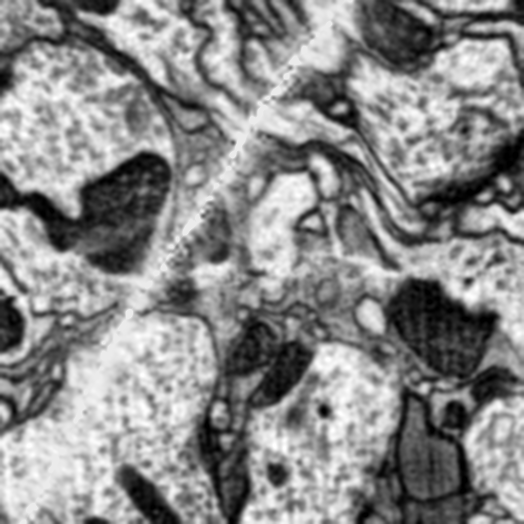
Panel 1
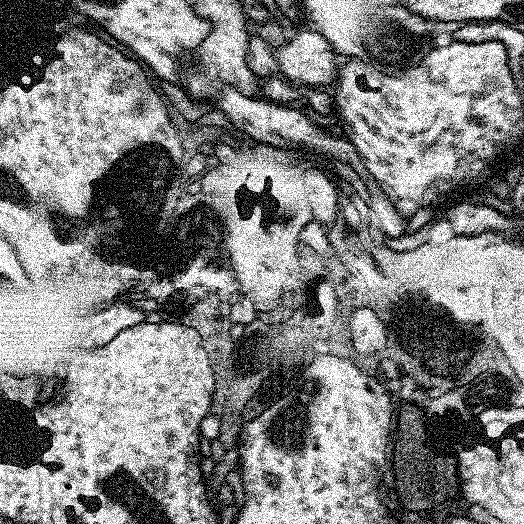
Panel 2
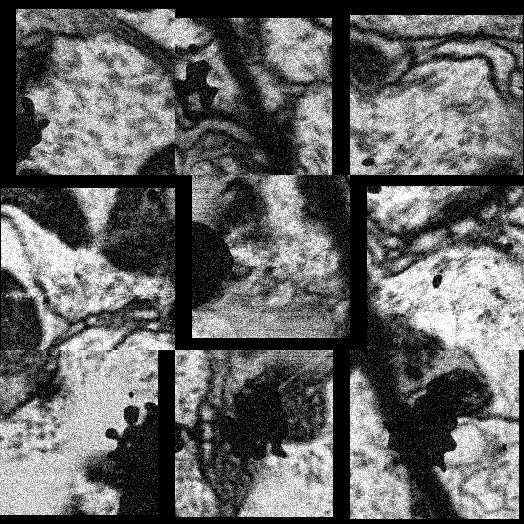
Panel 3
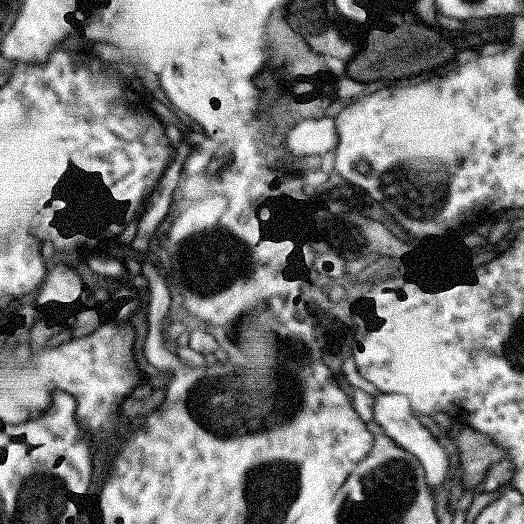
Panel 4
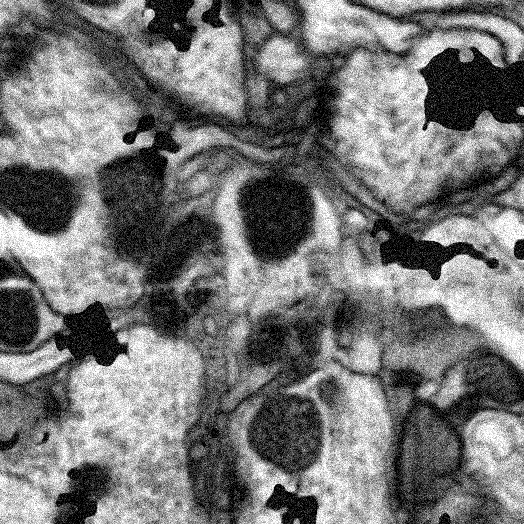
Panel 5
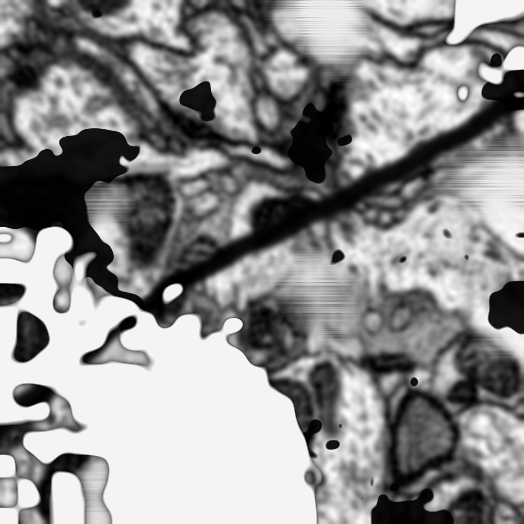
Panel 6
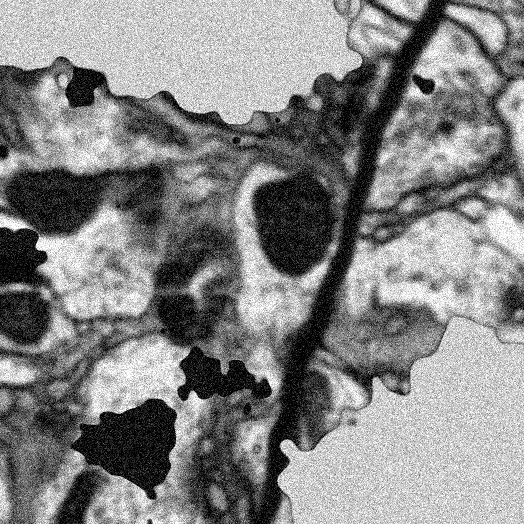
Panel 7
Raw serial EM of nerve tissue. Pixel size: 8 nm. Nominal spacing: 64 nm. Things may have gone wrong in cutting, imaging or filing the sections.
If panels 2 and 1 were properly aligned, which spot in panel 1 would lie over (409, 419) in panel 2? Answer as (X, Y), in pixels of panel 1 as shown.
(414, 410)

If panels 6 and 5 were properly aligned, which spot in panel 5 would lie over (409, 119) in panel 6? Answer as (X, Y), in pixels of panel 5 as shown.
(396, 100)

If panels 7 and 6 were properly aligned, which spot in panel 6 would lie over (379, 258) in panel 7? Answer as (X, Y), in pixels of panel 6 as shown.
(383, 243)

